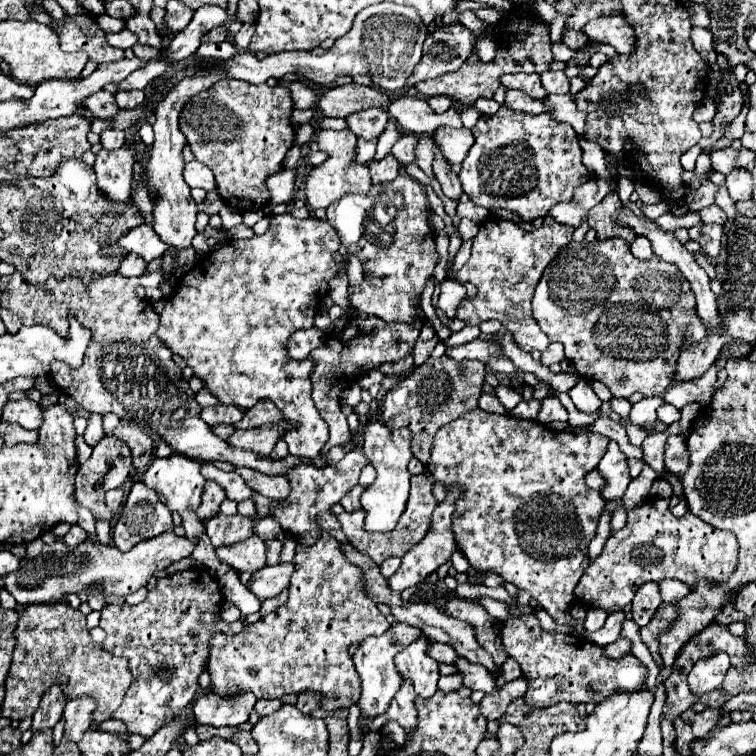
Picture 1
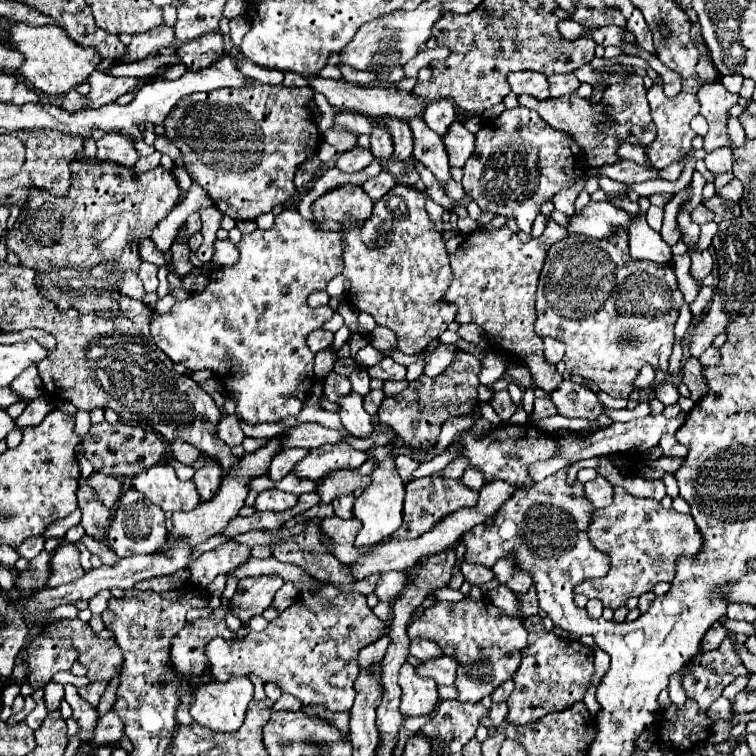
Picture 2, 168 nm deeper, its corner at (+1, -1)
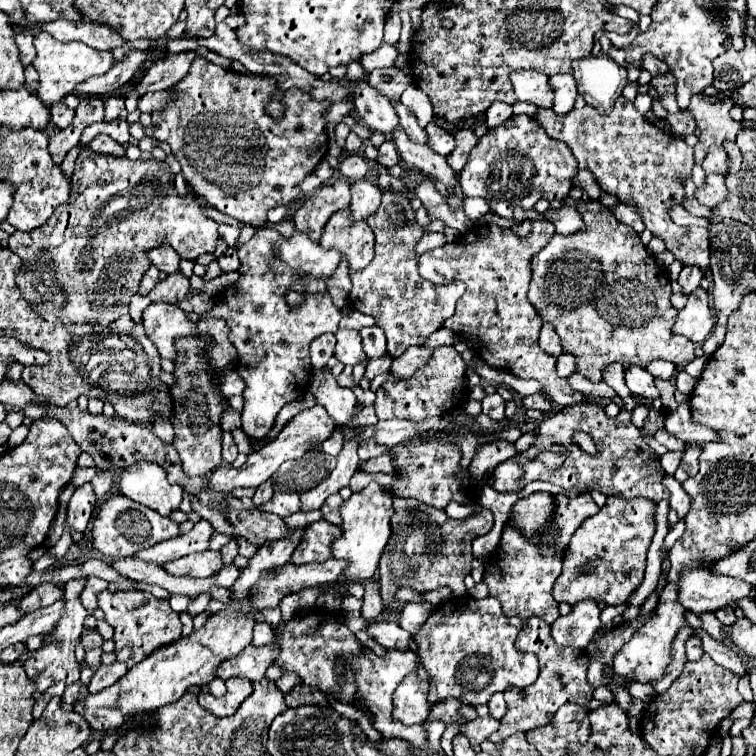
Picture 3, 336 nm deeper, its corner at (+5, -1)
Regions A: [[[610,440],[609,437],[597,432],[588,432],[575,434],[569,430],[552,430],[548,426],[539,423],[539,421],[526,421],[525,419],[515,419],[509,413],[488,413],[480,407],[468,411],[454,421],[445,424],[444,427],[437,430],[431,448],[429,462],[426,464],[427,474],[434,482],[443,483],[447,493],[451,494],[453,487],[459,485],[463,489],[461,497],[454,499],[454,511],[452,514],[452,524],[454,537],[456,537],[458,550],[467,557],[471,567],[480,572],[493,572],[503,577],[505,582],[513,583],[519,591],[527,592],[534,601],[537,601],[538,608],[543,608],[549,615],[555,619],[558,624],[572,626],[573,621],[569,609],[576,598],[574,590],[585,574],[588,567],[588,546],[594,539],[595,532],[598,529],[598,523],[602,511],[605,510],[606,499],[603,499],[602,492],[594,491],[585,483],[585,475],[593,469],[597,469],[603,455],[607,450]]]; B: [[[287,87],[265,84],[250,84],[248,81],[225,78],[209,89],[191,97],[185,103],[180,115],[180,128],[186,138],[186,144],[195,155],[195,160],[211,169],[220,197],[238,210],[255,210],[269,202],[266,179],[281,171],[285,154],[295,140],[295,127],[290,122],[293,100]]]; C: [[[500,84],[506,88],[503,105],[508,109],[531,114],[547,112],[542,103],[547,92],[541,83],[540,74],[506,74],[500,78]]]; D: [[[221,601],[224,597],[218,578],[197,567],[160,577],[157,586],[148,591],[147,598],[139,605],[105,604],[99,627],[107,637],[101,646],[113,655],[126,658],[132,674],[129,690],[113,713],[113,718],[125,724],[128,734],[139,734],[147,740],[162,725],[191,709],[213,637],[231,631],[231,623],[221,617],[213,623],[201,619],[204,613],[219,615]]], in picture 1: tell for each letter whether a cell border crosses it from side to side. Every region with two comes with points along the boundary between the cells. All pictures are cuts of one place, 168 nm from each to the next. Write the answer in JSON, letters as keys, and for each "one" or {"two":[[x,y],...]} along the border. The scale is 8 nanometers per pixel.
{"A":"one","B":"one","C":{"two":[[506,89],[521,90],[533,98],[541,100]]},"D":"one"}

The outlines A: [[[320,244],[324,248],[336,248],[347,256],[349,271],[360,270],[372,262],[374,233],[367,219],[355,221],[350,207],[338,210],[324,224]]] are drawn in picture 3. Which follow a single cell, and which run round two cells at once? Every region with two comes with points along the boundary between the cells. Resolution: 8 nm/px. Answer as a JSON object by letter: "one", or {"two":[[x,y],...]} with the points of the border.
{"A":"one"}

